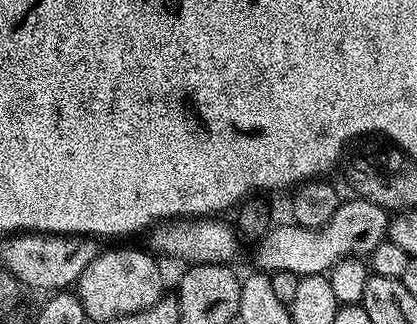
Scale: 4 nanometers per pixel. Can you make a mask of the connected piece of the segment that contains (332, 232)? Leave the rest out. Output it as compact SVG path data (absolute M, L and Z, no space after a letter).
M360 197L350 203L341 201L328 223L321 227L301 227L287 221L282 227L270 226L264 235L256 240L257 263L262 272L286 271L298 277L302 275L324 275L340 259L349 256L368 257L387 237L390 218L385 208Z

